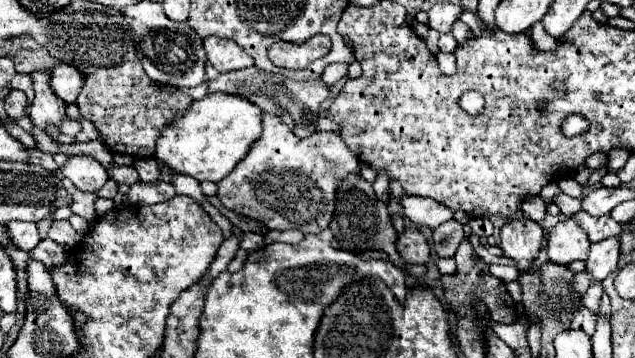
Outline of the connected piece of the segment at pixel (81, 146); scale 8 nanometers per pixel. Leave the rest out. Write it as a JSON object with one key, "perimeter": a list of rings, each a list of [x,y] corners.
{"perimeter":[[[96,139],[85,143],[63,144],[64,154],[69,156],[88,155],[98,160],[106,169],[108,178],[113,178],[110,173],[110,165],[113,161],[113,152],[100,140]]]}

